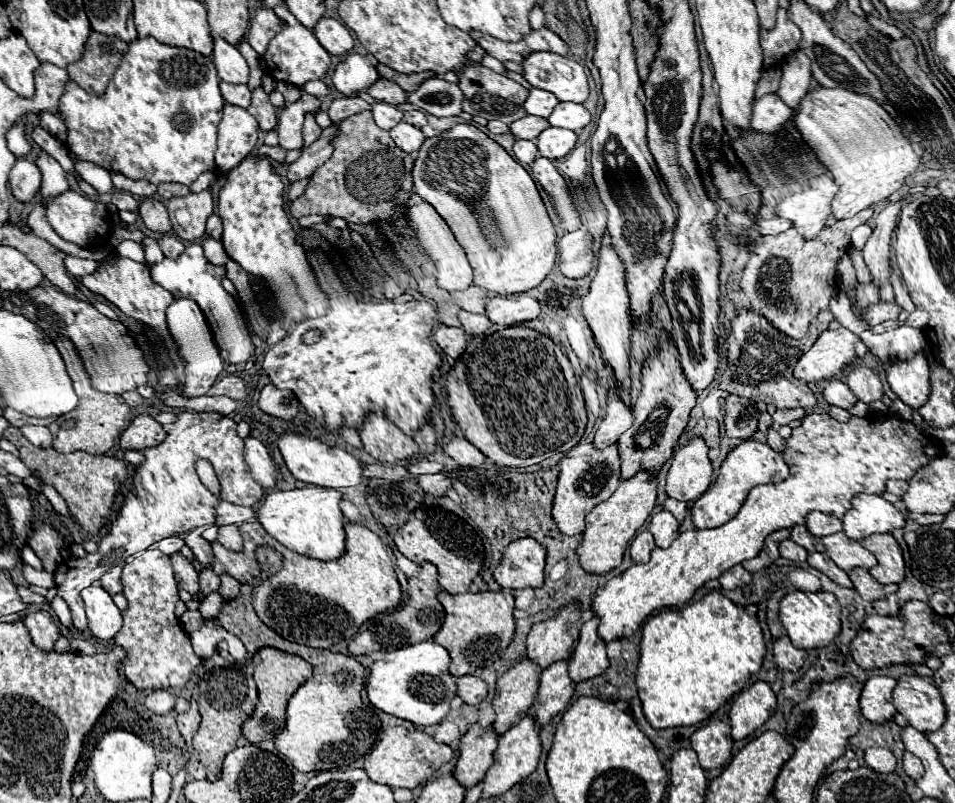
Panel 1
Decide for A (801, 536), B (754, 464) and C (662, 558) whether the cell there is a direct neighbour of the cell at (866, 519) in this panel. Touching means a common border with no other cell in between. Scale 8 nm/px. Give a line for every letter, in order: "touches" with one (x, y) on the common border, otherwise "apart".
A: apart
B: apart
C: touches (854, 496)

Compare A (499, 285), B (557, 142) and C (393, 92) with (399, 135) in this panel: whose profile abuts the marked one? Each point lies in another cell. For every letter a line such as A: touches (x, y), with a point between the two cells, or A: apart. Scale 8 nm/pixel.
A: touches (420, 147)
B: apart
C: apart

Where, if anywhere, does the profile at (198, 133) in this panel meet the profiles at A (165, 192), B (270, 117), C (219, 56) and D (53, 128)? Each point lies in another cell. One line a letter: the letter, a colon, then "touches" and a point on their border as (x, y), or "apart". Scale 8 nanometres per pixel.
A: touches (174, 182)
B: apart
C: touches (215, 68)
D: touches (66, 128)

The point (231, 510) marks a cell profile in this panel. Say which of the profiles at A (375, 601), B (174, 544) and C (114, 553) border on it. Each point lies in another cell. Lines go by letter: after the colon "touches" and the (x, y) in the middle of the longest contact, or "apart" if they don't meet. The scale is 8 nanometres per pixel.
A: touches (247, 522)
B: apart
C: touches (232, 503)

